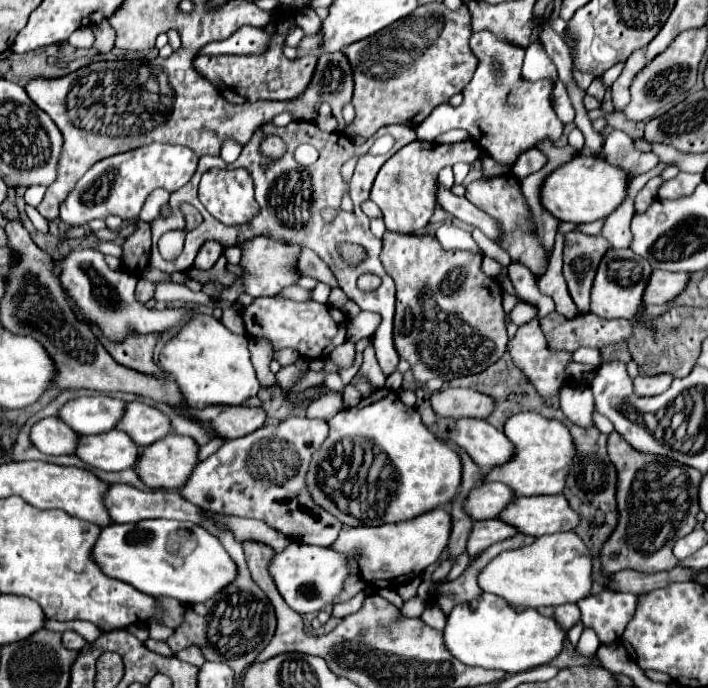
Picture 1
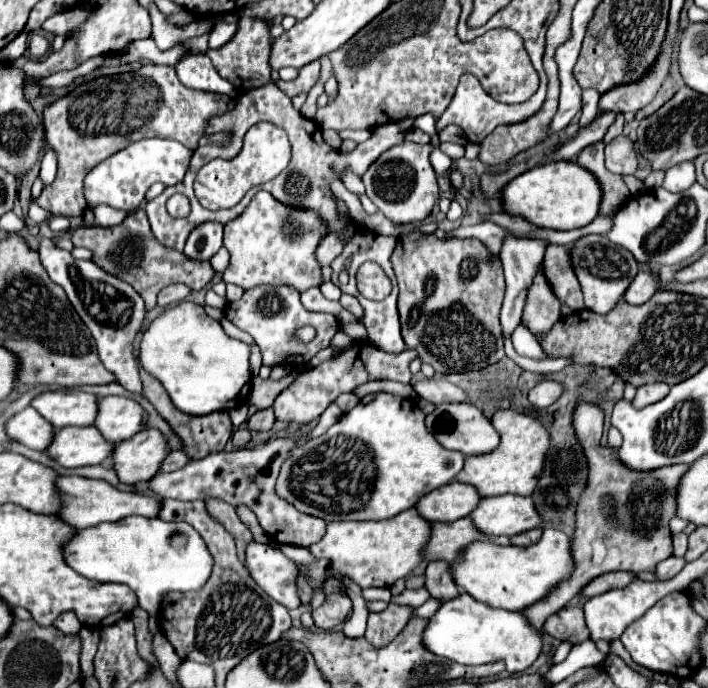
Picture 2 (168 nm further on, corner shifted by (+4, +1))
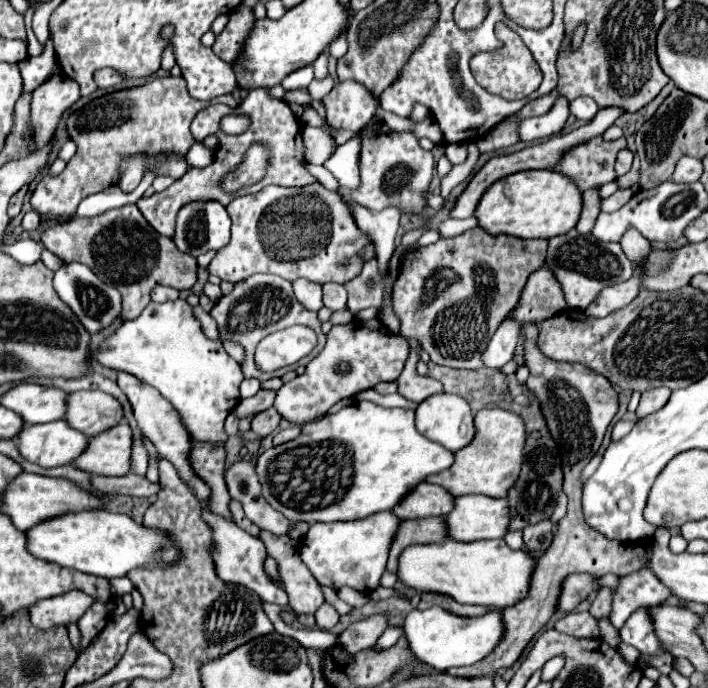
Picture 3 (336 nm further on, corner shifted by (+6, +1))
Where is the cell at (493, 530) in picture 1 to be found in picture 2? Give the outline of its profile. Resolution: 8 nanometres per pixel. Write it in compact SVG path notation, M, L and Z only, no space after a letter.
M468 517L454 523L432 523L432 533L426 549L422 551L422 561L454 561L458 559L462 547L478 541L480 537L482 533L478 533Z

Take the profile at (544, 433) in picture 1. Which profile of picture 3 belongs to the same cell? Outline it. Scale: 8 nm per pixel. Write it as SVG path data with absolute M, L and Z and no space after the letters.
M482 409L476 413L476 439L472 445L456 451L456 461L444 473L428 477L428 483L436 483L448 489L454 497L468 493L482 493L488 497L506 497L508 491L516 485L522 465L524 465L524 447L526 447L526 423L512 411L506 409Z

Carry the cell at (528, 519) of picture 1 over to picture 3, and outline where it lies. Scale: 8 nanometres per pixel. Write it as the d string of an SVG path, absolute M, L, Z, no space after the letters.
M486 495L456 497L456 507L448 517L448 535L456 541L500 539L508 531L510 503Z

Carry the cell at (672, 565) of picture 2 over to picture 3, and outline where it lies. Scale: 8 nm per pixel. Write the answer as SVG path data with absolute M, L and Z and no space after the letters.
M640 569L620 579L620 585L614 589L616 601L612 607L612 625L620 629L624 621L642 605L660 605L662 601L674 597L670 589L650 571Z

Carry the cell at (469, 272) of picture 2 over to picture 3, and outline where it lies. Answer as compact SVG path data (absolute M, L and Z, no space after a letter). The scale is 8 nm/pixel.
M482 227L470 229L462 235L440 239L438 243L414 249L406 253L400 263L400 273L394 285L394 315L400 321L400 335L412 337L430 355L430 361L456 369L480 369L484 367L482 355L488 341L504 321L504 317L516 307L526 279L532 271L544 265L548 241L546 239L518 239L510 235L490 235Z

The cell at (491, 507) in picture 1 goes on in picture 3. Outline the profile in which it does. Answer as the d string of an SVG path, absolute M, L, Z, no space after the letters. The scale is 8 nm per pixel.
M420 483L396 509L392 509L402 521L416 517L444 517L454 509L454 497L440 485Z

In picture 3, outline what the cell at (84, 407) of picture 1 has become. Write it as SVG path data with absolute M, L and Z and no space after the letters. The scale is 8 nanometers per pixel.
M18 383L2 397L2 405L16 411L28 425L50 423L64 419L68 395L70 393L36 383Z

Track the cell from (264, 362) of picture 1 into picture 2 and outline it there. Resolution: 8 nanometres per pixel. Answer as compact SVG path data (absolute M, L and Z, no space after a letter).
M292 371L290 375L286 375L280 381L254 377L252 379L252 391L250 391L250 397L248 397L248 405L254 405L256 409L268 409L268 407L272 407L274 399L280 395L280 391L284 391L296 379L296 375L298 373Z

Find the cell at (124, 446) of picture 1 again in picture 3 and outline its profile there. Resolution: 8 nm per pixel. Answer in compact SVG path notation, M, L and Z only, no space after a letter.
M64 419L60 421L52 421L52 423L44 423L44 425L26 425L20 435L18 435L18 451L22 457L26 457L32 463L38 463L40 467L60 467L60 465L70 465L74 463L84 449L88 447L88 437L84 437L84 433L72 429Z

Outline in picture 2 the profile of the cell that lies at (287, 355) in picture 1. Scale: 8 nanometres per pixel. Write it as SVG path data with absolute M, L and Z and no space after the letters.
M222 317L222 319L220 319L220 325L222 325L222 329L224 329L224 331L226 331L230 337L240 339L240 341L244 341L244 343L254 343L254 341L252 341L252 337L250 337L248 333L244 333L244 331L236 329L236 327L234 327L234 325L232 325L232 323L226 319L226 317Z

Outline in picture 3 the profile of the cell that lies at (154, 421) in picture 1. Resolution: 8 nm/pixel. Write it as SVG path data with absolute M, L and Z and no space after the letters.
M80 391L70 393L68 413L64 419L86 437L96 437L114 425L120 425L124 419L124 409L120 401L108 393Z

